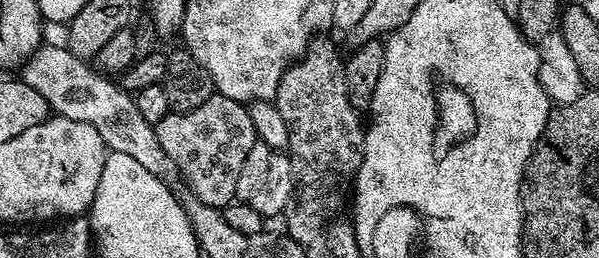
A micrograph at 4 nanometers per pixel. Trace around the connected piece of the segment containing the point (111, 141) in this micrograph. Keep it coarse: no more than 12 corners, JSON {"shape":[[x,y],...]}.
{"shape":[[41,44],[20,79],[57,116],[165,181],[174,161],[135,98],[67,48]]}

